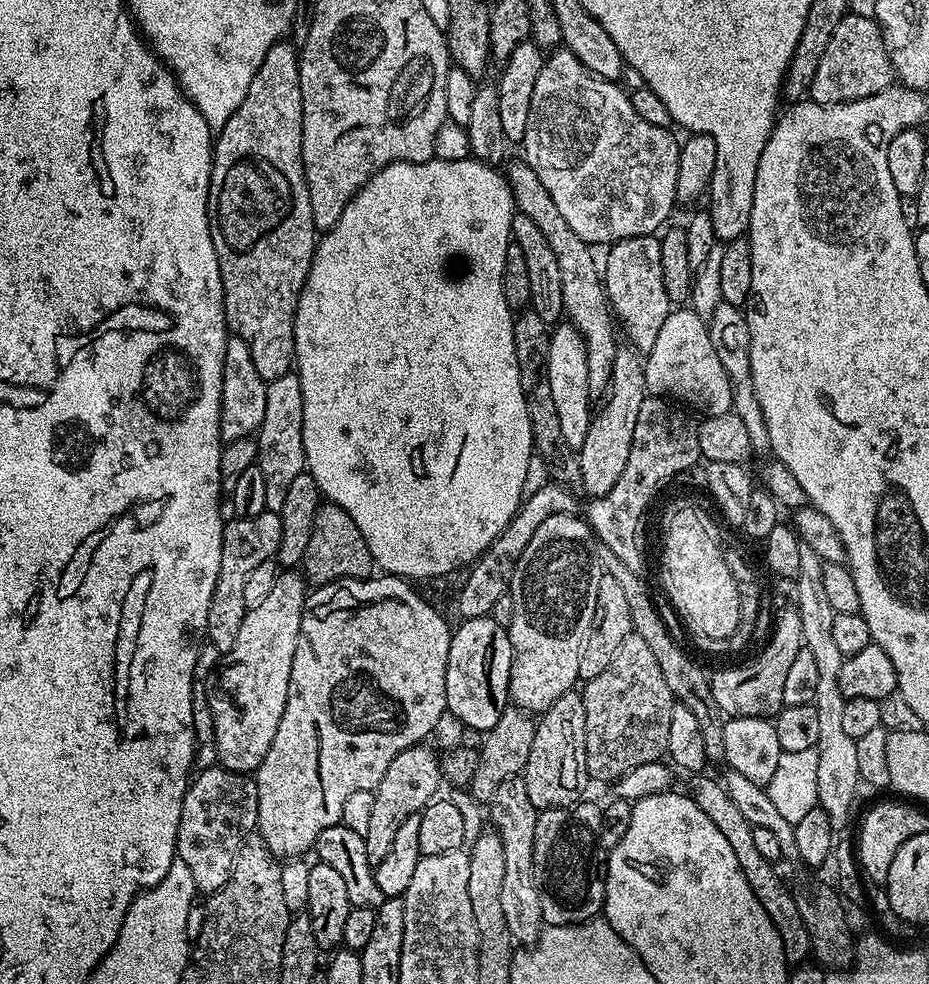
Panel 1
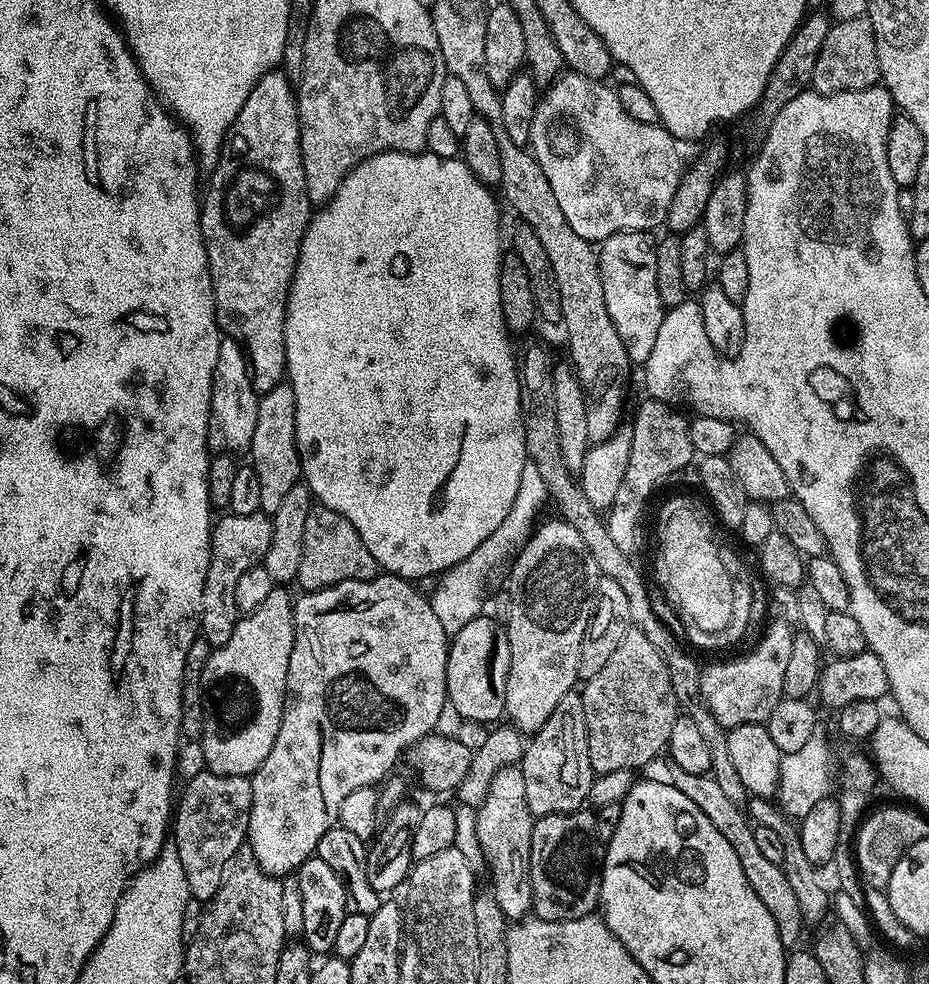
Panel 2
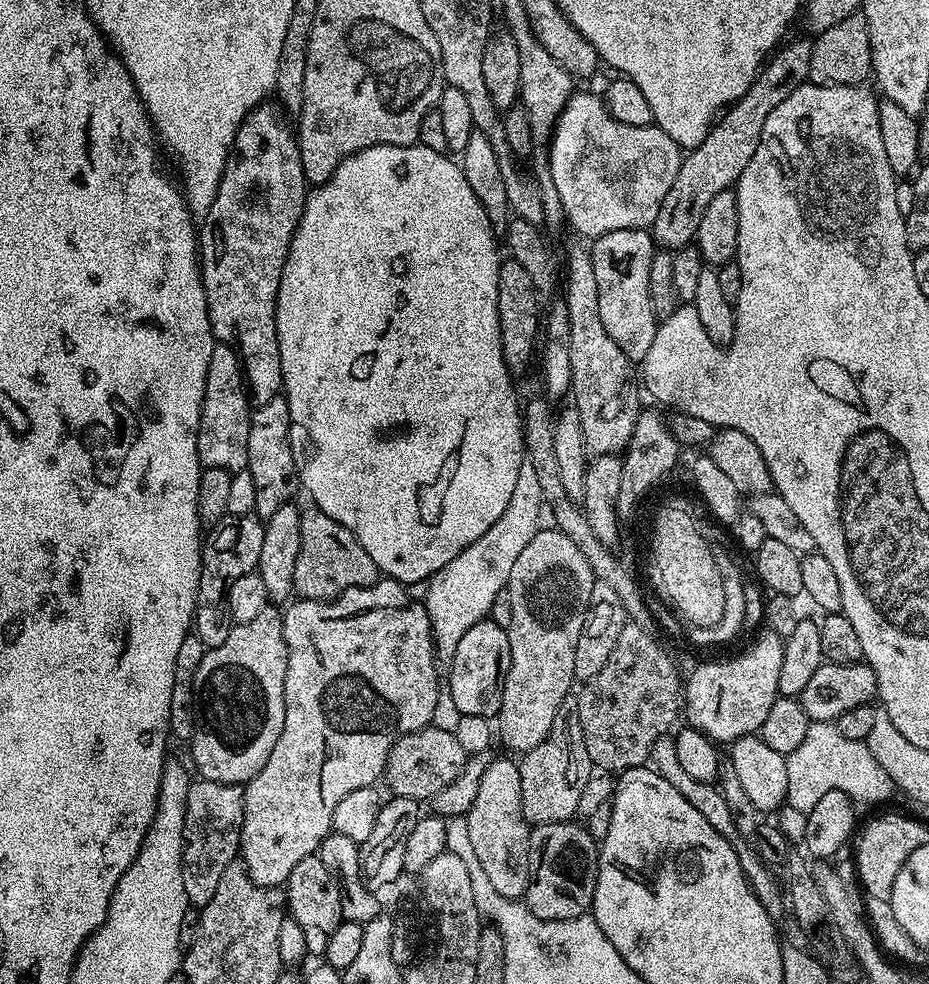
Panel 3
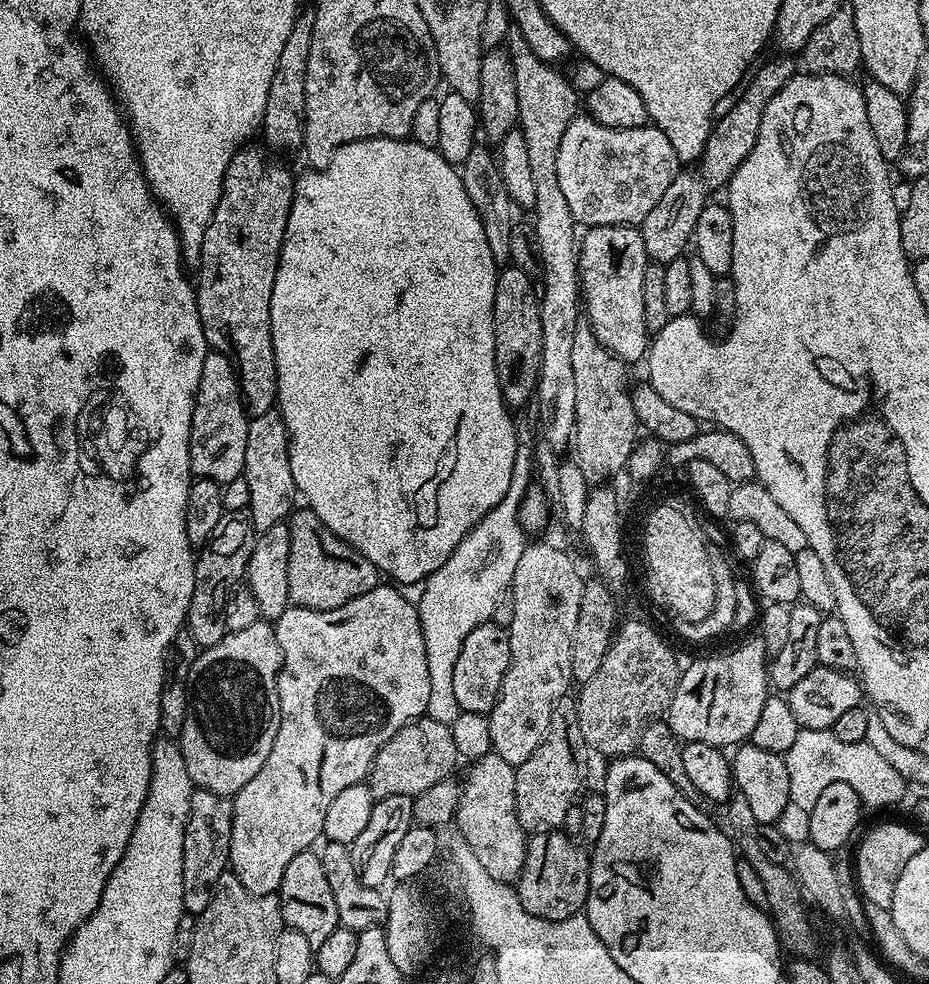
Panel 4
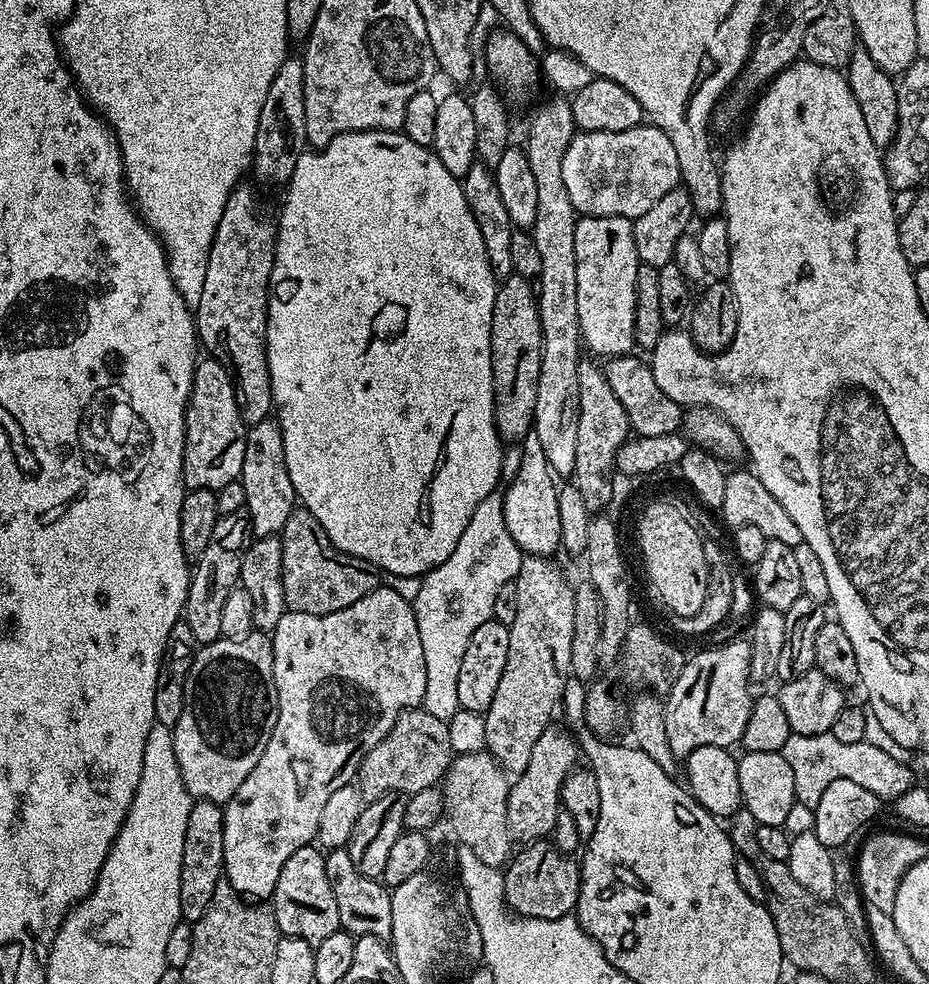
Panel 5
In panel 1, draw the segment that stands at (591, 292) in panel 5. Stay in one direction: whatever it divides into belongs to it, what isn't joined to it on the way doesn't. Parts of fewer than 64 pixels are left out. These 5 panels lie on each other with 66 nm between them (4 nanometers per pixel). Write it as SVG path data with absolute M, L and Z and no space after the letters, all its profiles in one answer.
M655 235L635 236L618 240L607 249L608 257L602 260L604 292L611 305L615 319L628 335L627 343L641 354L654 350L658 330L666 322L670 311L670 301L666 285L662 282L662 250Z

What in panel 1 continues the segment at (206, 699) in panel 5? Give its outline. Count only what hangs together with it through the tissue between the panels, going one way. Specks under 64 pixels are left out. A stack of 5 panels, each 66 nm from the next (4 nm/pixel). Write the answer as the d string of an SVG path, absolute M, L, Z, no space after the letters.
M277 571L270 595L258 606L249 608L234 646L223 653L208 694L219 767L252 774L262 758L266 758L266 750L270 750L270 742L278 734L278 722L282 722L290 666L294 666L294 650L298 646L309 591L310 585L299 571Z

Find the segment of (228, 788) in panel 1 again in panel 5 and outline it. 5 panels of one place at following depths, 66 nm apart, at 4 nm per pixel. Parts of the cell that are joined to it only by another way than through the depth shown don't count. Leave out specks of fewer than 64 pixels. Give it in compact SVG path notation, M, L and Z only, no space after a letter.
M197 800L186 821L186 842L182 842L182 878L180 879L180 915L185 921L195 922L206 914L214 898L214 886L218 886L224 874L224 809L209 800Z

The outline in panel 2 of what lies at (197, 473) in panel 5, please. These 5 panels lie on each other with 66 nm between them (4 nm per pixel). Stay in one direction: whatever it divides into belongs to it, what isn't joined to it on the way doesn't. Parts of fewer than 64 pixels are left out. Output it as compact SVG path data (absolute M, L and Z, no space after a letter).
M221 339L218 346L218 366L214 366L212 401L208 423L208 447L216 454L247 453L252 446L254 426L258 422L258 393L252 385L252 374L244 347L237 340Z

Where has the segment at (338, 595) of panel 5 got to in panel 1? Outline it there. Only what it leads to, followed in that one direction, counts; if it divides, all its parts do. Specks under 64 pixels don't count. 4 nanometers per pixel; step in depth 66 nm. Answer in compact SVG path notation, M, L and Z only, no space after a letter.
M327 502L321 503L318 514L314 514L314 531L310 534L310 546L306 546L306 554L302 561L302 575L309 585L319 586L322 584L332 584L336 580L362 580L371 577L374 572L370 546L366 538L362 538L362 530L354 526L354 518L346 514L336 504Z

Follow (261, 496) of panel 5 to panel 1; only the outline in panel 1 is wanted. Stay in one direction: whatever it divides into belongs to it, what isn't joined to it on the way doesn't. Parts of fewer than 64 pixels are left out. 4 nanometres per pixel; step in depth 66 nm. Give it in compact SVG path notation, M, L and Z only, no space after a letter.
M295 371L282 374L282 378L267 381L266 418L262 418L262 426L254 439L258 446L256 464L262 470L262 478L266 482L266 509L270 512L282 510L282 502L286 502L286 493L294 478L306 471L304 462L304 446L302 444L302 382Z

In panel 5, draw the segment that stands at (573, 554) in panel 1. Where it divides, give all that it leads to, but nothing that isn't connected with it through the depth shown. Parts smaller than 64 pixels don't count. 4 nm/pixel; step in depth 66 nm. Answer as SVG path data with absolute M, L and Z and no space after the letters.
M525 555L520 562L520 569L514 581L518 590L518 615L514 617L514 622L508 625L508 633L510 634L510 654L506 654L506 670L502 670L502 679L498 682L498 691L494 693L494 702L490 702L488 711L483 713L486 722L486 750L494 759L499 762L500 767L509 774L519 774L522 770L526 770L526 762L530 762L530 754L534 750L534 742L538 742L538 738L542 738L542 730L546 730L546 726L553 719L552 716L557 715L558 709L561 707L564 699L564 687L570 678L572 667L570 666L570 642L574 642L574 594L576 589L573 581L568 581L564 577L562 569L556 565L555 559L546 556L529 556Z

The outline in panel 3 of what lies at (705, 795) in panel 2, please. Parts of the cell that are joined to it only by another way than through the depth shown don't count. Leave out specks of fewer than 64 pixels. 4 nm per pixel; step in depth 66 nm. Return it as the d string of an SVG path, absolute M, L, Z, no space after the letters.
M670 734L659 736L654 746L651 747L651 754L649 756L648 766L654 770L660 777L665 778L666 782L673 786L674 790L678 790L680 794L690 803L690 806L694 807L704 818L710 826L714 827L718 833L722 834L728 840L733 841L733 848L738 854L739 866L742 868L742 872L746 874L748 884L752 888L752 892L756 898L758 898L759 904L770 915L770 918L774 922L780 921L780 918L786 914L786 900L780 885L780 888L771 872L773 872L766 863L757 854L755 847L744 838L739 838L740 833L737 827L734 825L734 818L727 807L725 796L721 794L720 789L713 783L698 782L697 779L691 778L690 774L687 774L678 761L678 754L675 753L674 742L675 737Z

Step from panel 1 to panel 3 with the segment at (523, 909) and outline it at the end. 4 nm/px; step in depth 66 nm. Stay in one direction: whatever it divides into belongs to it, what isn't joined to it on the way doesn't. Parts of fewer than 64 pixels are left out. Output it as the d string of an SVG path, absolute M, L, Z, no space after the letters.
M489 759L486 774L482 774L478 795L474 798L474 806L470 806L467 818L474 855L482 870L486 870L490 886L506 898L520 900L530 882L530 825L522 814L522 778L520 765L515 759Z

